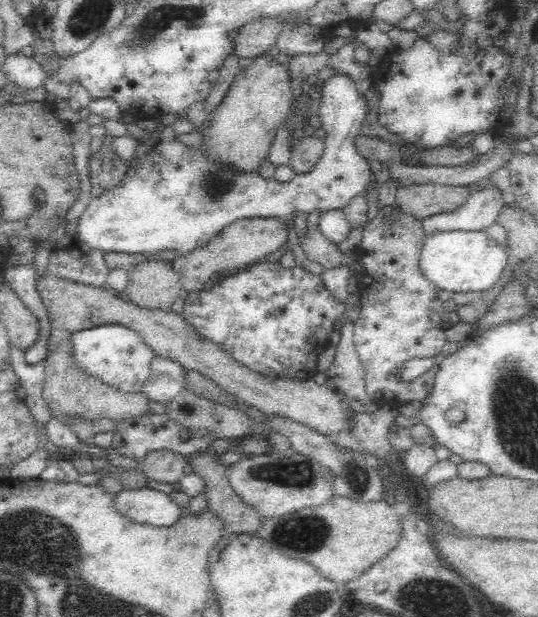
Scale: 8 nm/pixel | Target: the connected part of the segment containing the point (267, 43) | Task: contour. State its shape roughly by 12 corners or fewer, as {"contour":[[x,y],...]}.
{"contour":[[262,18],[239,28],[233,55],[245,61],[277,44],[284,25]]}

